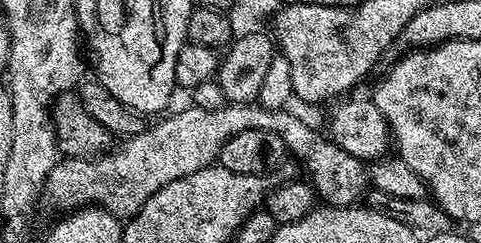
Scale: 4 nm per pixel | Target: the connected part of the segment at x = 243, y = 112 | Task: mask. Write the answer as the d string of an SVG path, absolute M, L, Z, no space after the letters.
M258 102L254 103L228 103L223 106L221 109L201 109L200 107L196 107L194 105L187 105L187 108L184 111L179 111L176 115L168 114L166 117L168 119L160 118L158 121L160 123L155 123L148 126L141 133L137 133L136 135L132 135L130 137L124 138L122 140L123 143L119 148L116 146L114 149L108 150L106 153L102 155L96 155L90 159L76 159L74 157L63 157L55 162L53 165L53 169L49 169L49 177L47 178L45 187L49 192L51 191L51 203L55 207L60 207L60 212L70 213L76 209L82 208L84 205L98 205L104 207L111 215L115 216L116 219L120 221L126 221L128 219L132 219L135 214L143 208L145 205L145 201L149 201L149 197L153 197L153 193L157 193L161 189L165 189L165 185L169 185L173 181L177 181L181 177L189 177L189 173L197 173L197 169L205 169L206 167L212 166L218 160L219 154L221 153L221 145L225 145L225 141L229 141L229 137L237 137L237 133L245 133L245 129L265 129L266 131L272 131L273 133L277 133L281 137L281 141L287 146L288 152L293 156L298 162L301 164L303 162L303 167L307 170L306 178L309 180L312 187L315 188L316 196L326 206L328 207L353 207L364 202L365 196L369 191L369 180L368 180L368 164L364 162L364 160L358 159L357 157L353 157L353 153L345 153L345 149L341 149L336 143L331 140L322 130L314 131L313 128L310 127L309 124L306 123L303 119L298 119L295 115L290 115L290 110L280 109L278 111L271 111L267 107L259 106Z

